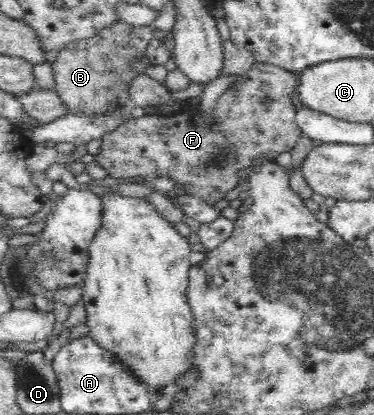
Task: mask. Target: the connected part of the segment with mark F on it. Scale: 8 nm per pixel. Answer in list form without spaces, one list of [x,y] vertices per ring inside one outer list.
[[[256,62],[218,97],[215,108],[209,114],[190,107],[189,112],[182,110],[167,116],[131,117],[112,133],[102,137],[96,161],[108,172],[110,178],[168,177],[177,185],[189,186],[184,195],[190,193],[212,206],[240,183],[240,171],[260,165],[264,159],[275,160],[280,154],[291,152],[298,143],[302,131],[296,123],[296,108],[290,98],[296,89],[297,78],[298,74],[271,63]]]

